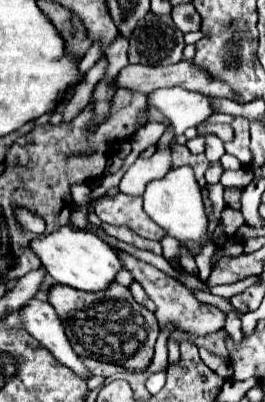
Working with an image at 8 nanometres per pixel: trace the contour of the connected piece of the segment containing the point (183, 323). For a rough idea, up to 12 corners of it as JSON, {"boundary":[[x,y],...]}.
{"boundary":[[133,256],[123,264],[157,306],[161,328],[205,336],[225,312]]}

